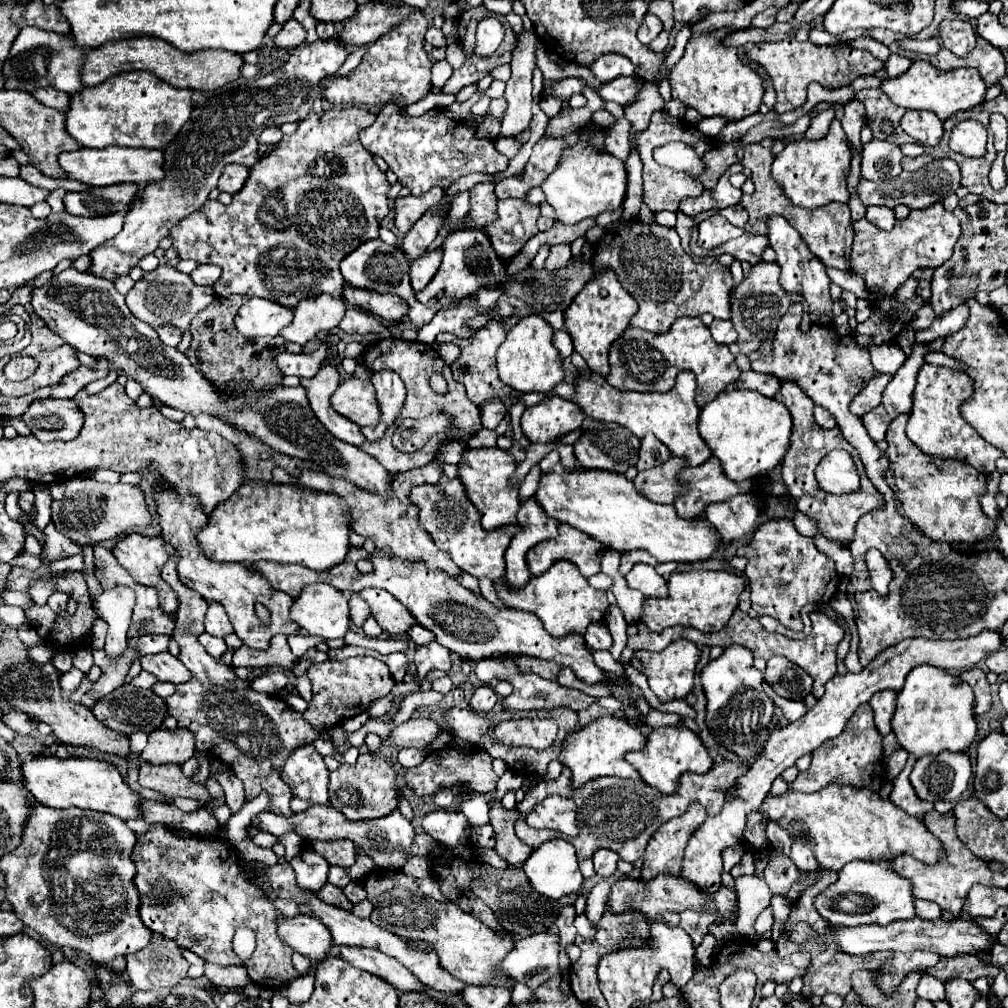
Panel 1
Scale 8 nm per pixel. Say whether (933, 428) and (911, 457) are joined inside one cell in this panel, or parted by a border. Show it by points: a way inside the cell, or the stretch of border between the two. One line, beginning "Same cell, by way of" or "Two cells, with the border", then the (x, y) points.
Two cells, with the border (909, 413), (906, 433), (909, 440), (916, 444), (916, 447), (919, 447), (925, 454), (944, 459), (960, 460), (973, 467)

